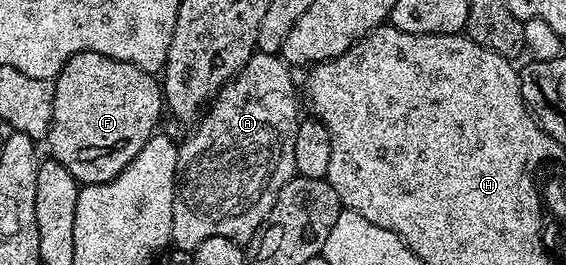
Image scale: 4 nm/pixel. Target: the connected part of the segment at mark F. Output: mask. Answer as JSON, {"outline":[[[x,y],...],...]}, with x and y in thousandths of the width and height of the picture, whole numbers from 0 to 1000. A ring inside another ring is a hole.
{"outline":[[[141,196],[115,234],[101,294],[94,298],[92,321],[95,328],[92,453],[88,457],[88,491],[81,502],[78,536],[80,547],[88,547],[87,592],[97,611],[113,619],[113,634],[120,634],[120,649],[127,649],[127,664],[140,694],[161,702],[163,694],[177,694],[178,687],[198,679],[239,589],[242,589],[244,577],[249,574],[254,558],[254,543],[261,543],[265,517],[281,487],[279,457],[286,445],[286,415],[290,430],[290,358],[286,351],[284,306],[281,306],[274,283],[254,272],[247,257],[240,257],[240,242],[214,234],[203,219],[184,211],[177,196]]]}

